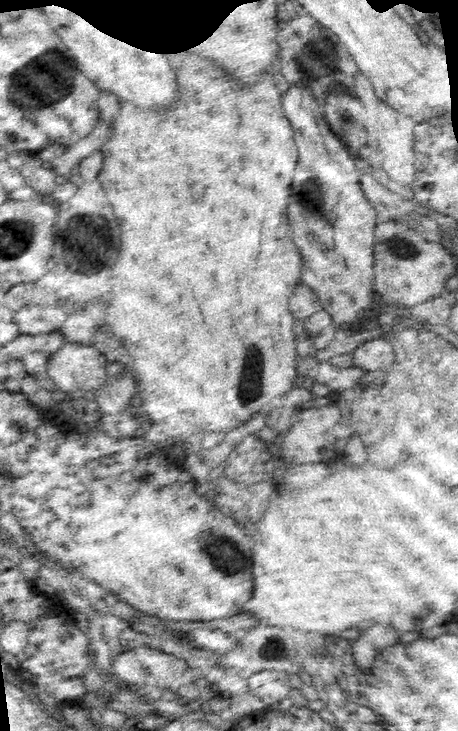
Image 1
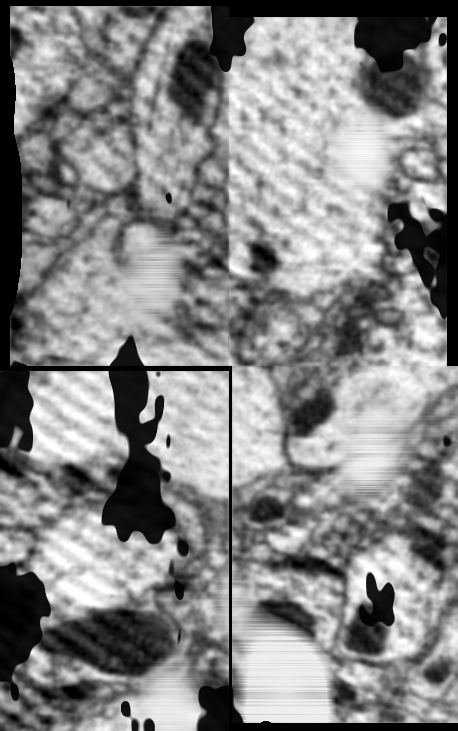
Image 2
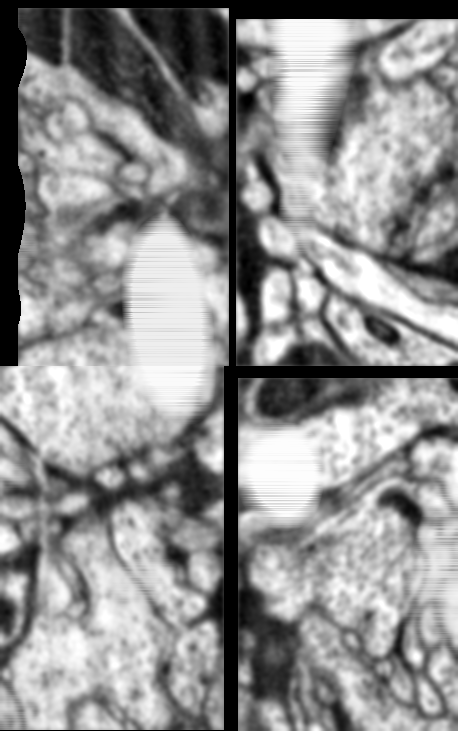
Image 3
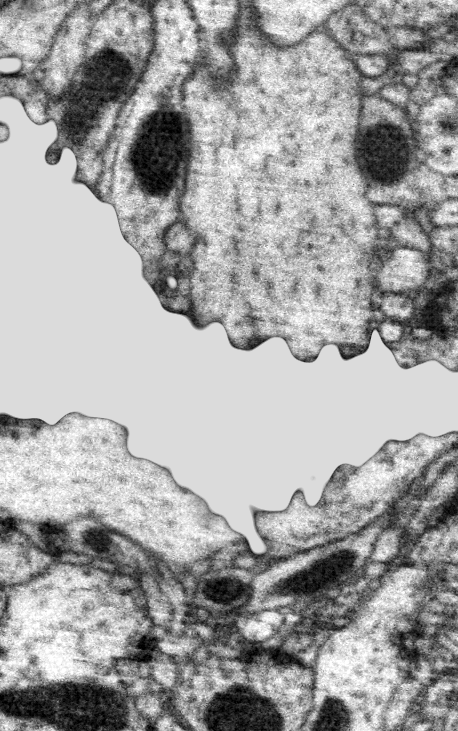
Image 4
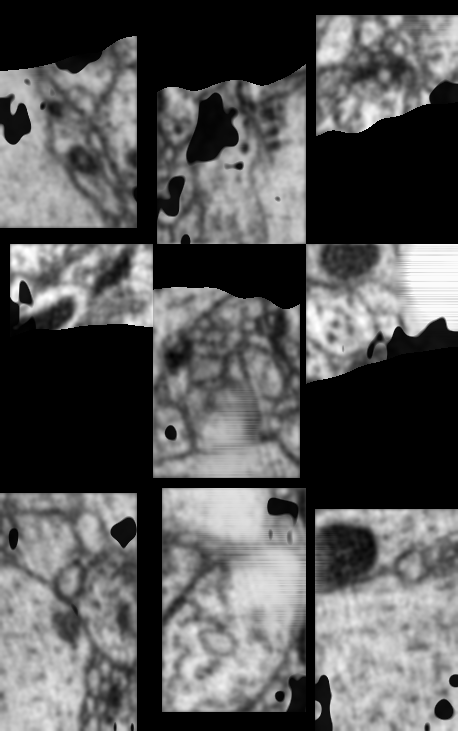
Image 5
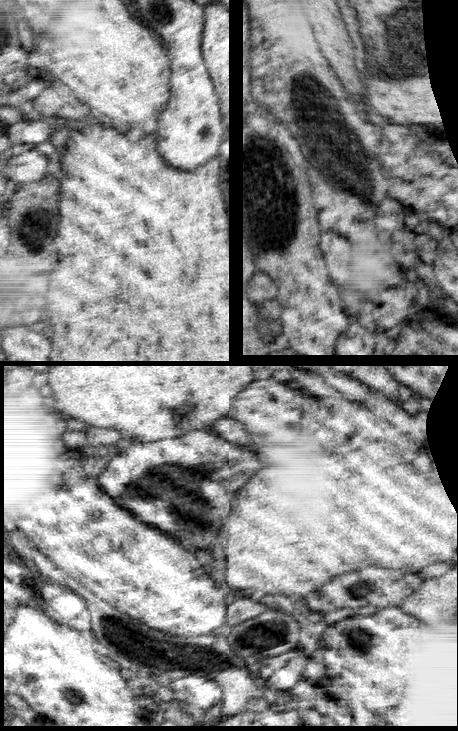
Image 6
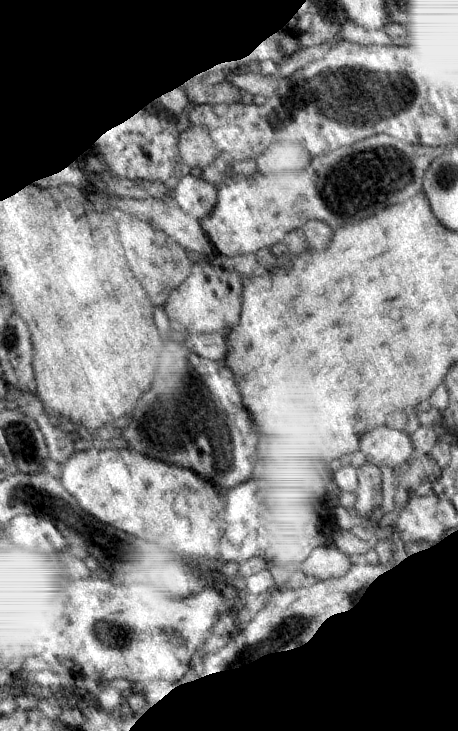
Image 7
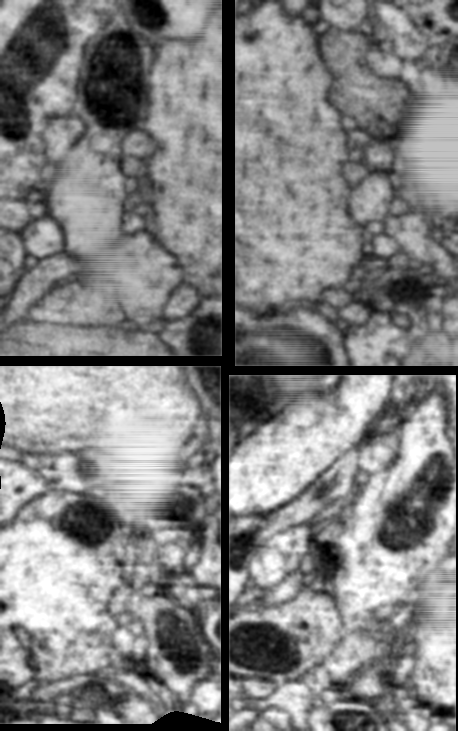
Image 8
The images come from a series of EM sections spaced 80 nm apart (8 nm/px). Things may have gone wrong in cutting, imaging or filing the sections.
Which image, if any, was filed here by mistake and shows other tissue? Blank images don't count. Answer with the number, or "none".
3

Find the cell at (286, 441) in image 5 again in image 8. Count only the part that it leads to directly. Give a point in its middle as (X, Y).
(43, 238)

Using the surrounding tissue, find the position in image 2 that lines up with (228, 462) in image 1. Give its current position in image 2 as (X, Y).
(301, 326)

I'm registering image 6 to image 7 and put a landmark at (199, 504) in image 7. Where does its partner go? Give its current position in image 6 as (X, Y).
(107, 541)

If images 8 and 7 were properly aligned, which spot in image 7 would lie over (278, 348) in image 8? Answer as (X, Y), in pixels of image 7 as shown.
(206, 436)

